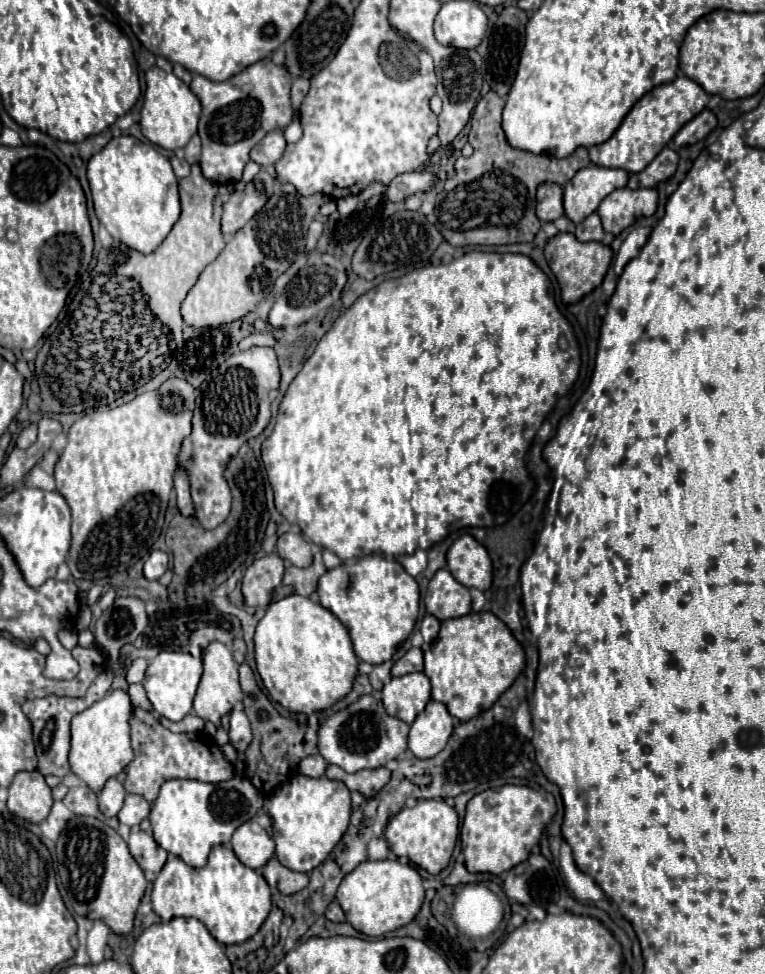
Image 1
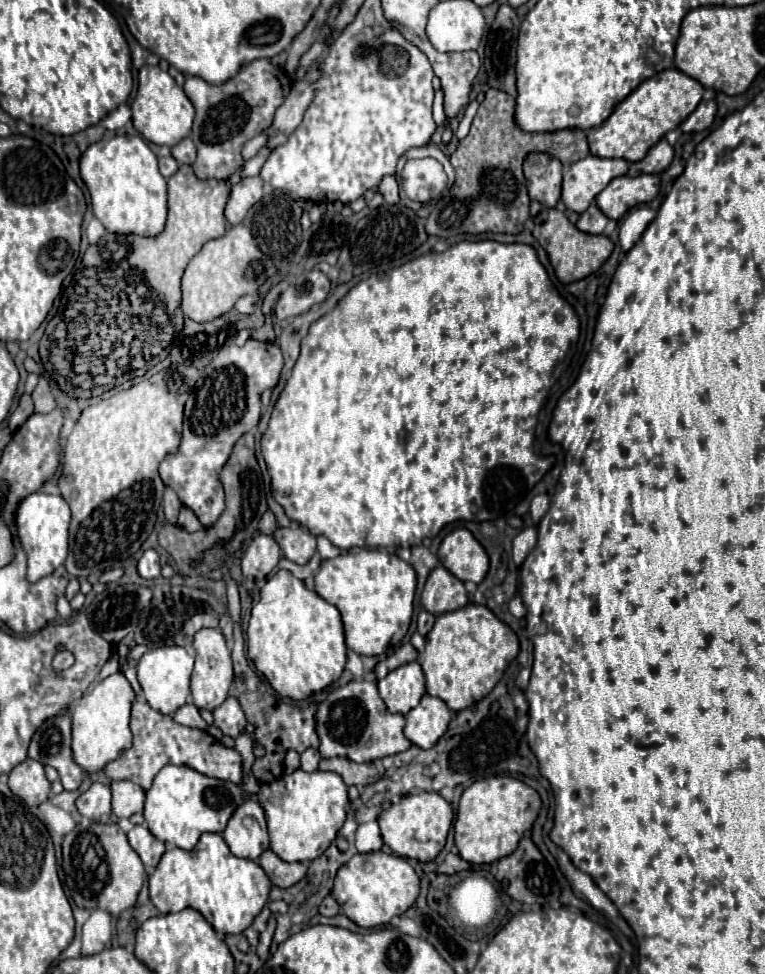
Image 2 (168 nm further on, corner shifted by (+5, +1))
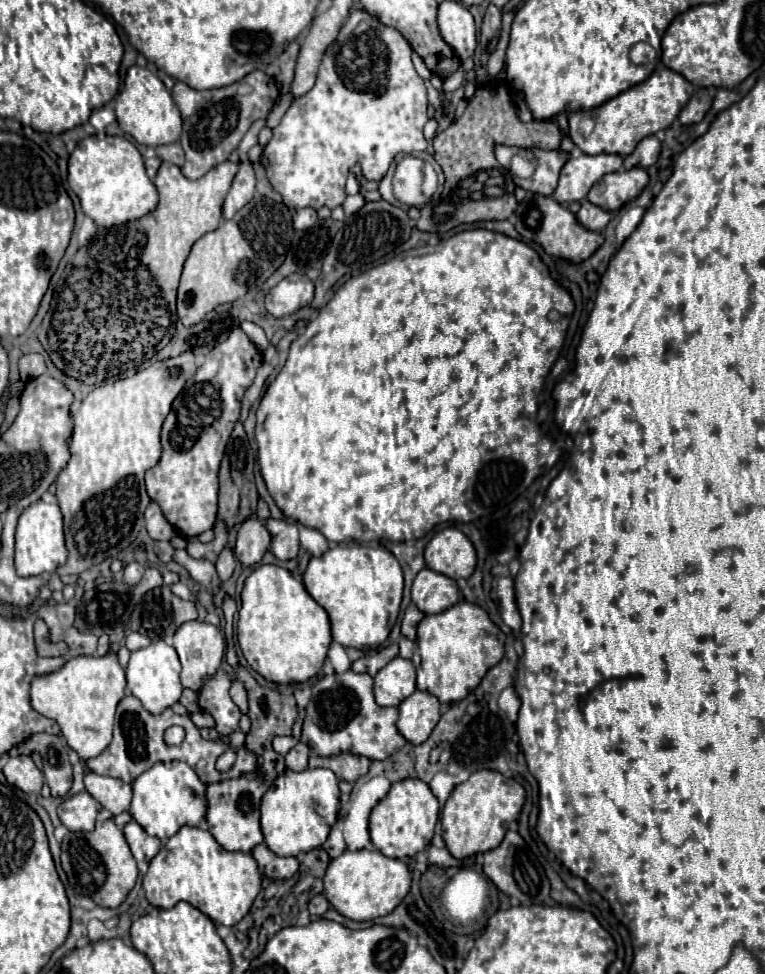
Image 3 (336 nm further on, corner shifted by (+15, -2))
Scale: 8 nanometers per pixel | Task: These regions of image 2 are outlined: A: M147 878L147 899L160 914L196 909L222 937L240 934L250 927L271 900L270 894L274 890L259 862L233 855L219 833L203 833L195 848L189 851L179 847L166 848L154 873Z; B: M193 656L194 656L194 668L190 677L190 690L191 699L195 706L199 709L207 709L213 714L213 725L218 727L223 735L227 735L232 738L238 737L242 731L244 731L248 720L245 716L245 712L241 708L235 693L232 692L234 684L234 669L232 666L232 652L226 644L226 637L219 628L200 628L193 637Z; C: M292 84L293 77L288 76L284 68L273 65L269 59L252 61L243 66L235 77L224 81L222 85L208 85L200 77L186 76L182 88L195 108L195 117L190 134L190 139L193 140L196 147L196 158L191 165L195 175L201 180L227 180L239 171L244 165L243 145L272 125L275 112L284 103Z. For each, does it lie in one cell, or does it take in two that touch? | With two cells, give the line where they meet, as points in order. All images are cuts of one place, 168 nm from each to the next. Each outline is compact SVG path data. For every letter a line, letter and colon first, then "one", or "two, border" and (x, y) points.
A: one
B: two, border (231, 691), (222, 702), (212, 712)
C: one

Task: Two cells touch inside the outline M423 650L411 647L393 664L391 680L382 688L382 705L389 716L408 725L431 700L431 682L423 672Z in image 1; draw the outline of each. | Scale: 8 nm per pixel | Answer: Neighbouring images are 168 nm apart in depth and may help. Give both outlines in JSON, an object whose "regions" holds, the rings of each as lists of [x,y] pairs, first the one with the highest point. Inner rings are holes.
{"regions":[[[[411,647],[404,656],[393,664],[392,677],[404,676],[414,672],[421,672],[424,668],[423,650]]],[[[423,671],[414,672],[392,677],[381,692],[387,714],[411,725],[431,700],[431,682]]]]}

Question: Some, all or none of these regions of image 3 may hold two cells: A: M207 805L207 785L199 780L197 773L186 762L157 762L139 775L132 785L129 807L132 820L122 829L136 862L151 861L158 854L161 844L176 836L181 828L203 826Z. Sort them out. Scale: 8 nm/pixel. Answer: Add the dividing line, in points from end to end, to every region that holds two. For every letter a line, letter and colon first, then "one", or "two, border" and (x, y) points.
A: two, border (132, 819), (150, 835), (155, 836), (162, 842)

